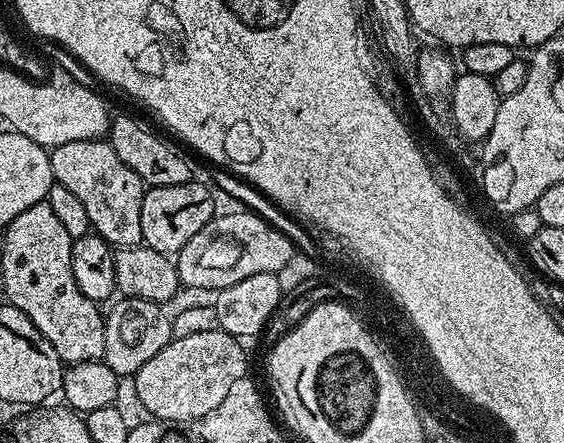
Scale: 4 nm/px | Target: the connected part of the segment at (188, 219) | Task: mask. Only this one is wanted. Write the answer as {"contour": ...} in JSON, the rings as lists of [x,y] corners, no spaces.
{"contour":[[[192,179],[180,186],[147,187],[143,191],[140,202],[140,230],[145,247],[157,252],[176,254],[198,231],[204,230],[209,220],[214,219],[216,209],[214,196],[210,193],[211,185],[198,183],[197,179]]]}

